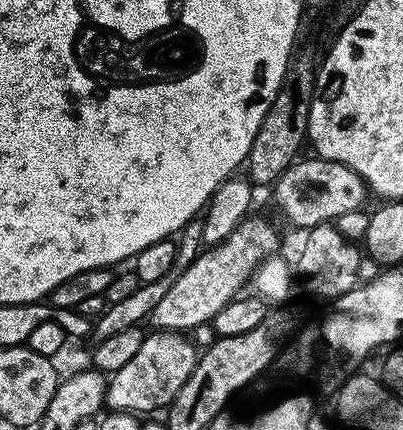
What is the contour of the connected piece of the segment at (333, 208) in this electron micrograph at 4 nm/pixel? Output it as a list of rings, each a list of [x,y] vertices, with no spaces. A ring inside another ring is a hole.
[[[317,155],[311,158],[304,157],[290,165],[288,171],[272,187],[279,211],[290,224],[300,227],[299,230],[302,231],[335,222],[345,212],[361,208],[368,198],[366,183],[356,171]]]

